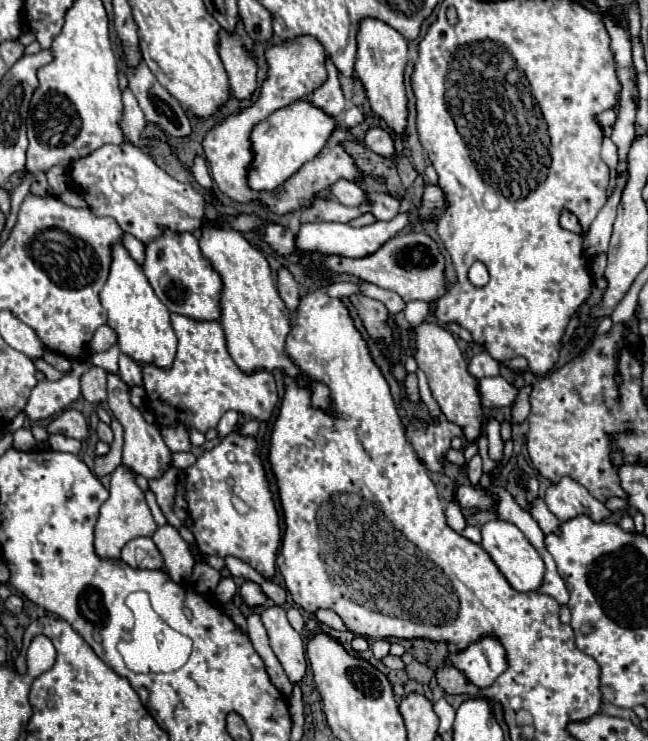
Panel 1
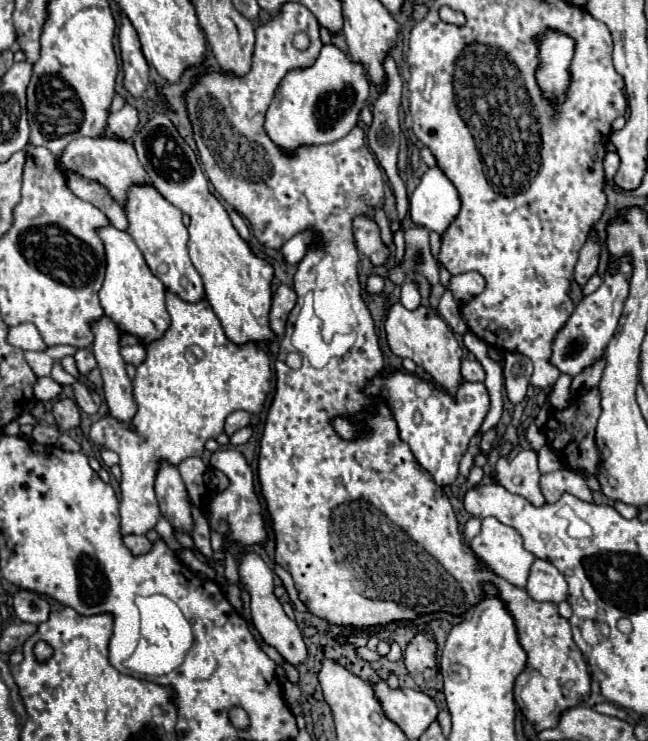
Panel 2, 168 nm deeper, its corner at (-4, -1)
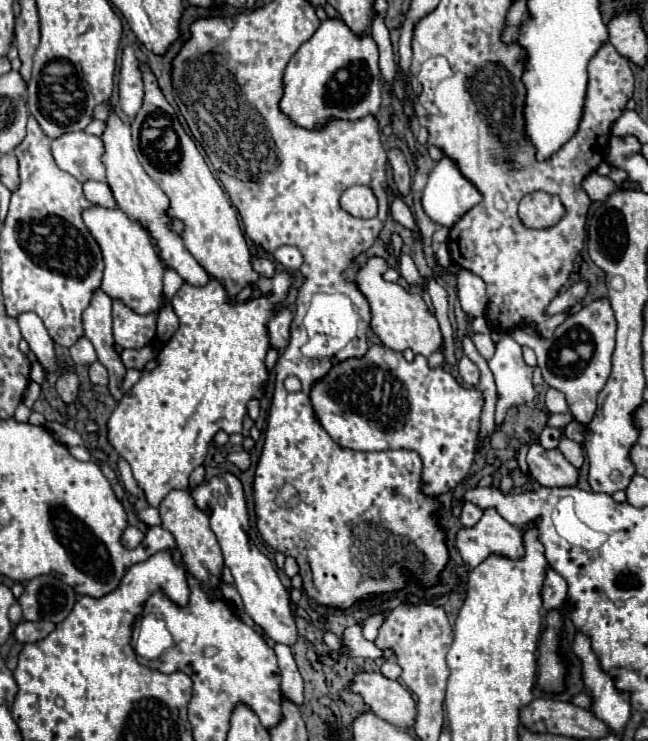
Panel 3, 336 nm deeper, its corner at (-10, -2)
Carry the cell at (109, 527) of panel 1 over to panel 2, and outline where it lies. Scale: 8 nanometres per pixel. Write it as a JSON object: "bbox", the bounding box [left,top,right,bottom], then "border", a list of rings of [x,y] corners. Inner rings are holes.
{"bbox":[90,291,272,535],"border":[[[168,291],[166,309],[170,313],[170,327],[166,329],[162,339],[156,339],[146,345],[148,357],[142,365],[138,365],[136,377],[132,379],[134,401],[138,405],[134,419],[130,423],[124,423],[124,421],[114,419],[112,415],[106,415],[98,419],[96,423],[92,423],[90,427],[90,439],[100,449],[116,451],[120,457],[122,535],[128,535],[128,533],[144,535],[148,529],[154,529],[156,521],[160,519],[160,509],[154,495],[154,479],[158,475],[158,467],[162,465],[162,461],[178,467],[180,461],[192,455],[202,455],[204,443],[212,437],[218,437],[224,431],[224,421],[232,411],[242,409],[248,413],[258,413],[264,407],[264,401],[270,393],[272,369],[270,369],[266,347],[258,347],[258,343],[254,341],[248,341],[242,345],[232,343],[226,337],[218,317],[214,315],[206,299],[200,299],[198,303],[188,303]]]}

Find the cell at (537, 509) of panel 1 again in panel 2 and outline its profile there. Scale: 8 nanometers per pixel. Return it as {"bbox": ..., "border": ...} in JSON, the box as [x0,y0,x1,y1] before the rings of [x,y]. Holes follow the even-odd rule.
{"bbox":[496,449,544,505],"border":[[[534,449],[520,451],[512,461],[498,459],[496,473],[500,485],[504,485],[510,493],[526,497],[532,501],[532,505],[544,505],[544,497],[538,485],[538,453]]]}

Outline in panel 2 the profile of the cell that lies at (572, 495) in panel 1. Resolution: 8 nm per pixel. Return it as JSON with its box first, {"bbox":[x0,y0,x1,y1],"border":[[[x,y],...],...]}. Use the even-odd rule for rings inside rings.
{"bbox":[540,469,592,501],"border":[[[558,469],[546,475],[540,475],[540,489],[546,501],[558,501],[562,493],[572,493],[582,501],[592,501],[592,491],[586,481],[570,469]]]}

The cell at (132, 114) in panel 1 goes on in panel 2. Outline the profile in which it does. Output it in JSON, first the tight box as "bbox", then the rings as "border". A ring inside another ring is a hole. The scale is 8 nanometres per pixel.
{"bbox":[104,105,138,141],"border":[[[124,105],[118,113],[112,113],[108,117],[108,123],[106,123],[104,133],[108,137],[126,141],[136,131],[136,125],[138,125],[138,111],[132,105]]]}

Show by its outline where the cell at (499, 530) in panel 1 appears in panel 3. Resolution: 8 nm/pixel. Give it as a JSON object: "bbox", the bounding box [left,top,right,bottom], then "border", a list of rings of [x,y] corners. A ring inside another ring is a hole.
{"bbox":[456,508,522,568],"border":[[[488,508],[474,528],[458,532],[456,546],[470,568],[482,564],[490,554],[522,558],[522,530],[508,524],[494,508]]]}

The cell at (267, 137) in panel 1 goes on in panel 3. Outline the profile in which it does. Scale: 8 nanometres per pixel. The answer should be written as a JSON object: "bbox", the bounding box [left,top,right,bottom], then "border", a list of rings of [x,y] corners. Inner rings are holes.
{"bbox":[280,20,380,130],"border":[[[326,20],[320,24],[316,34],[300,46],[288,64],[288,76],[284,74],[284,96],[280,110],[296,126],[308,130],[320,130],[332,120],[352,120],[374,116],[380,108],[380,70],[378,70],[378,48],[372,36],[356,36],[342,20]]]}

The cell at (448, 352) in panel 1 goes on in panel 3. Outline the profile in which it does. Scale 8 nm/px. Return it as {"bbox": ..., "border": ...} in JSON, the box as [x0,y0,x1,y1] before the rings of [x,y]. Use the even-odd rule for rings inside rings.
{"bbox":[356,258,444,358],"border":[[[370,258],[366,262],[366,266],[360,268],[356,274],[356,284],[358,284],[360,292],[368,298],[370,308],[372,308],[372,322],[370,322],[372,332],[376,332],[380,336],[384,346],[398,350],[398,352],[404,352],[406,348],[410,348],[414,354],[428,358],[436,350],[444,350],[444,336],[440,332],[438,320],[428,310],[420,292],[410,294],[400,284],[386,282],[382,278],[386,268],[388,268],[388,264],[384,258]]]}

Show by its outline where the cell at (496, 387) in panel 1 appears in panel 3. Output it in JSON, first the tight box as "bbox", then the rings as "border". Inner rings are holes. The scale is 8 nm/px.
{"bbox":[312,346,484,496],"border":[[[370,346],[362,358],[350,358],[336,364],[322,380],[312,386],[312,406],[316,410],[322,428],[344,448],[352,450],[388,450],[388,448],[410,448],[422,458],[422,482],[424,494],[440,496],[460,484],[472,468],[480,414],[484,406],[482,392],[478,388],[460,386],[442,368],[430,368],[426,358],[416,356],[414,362],[406,362],[404,356],[386,346]]]}

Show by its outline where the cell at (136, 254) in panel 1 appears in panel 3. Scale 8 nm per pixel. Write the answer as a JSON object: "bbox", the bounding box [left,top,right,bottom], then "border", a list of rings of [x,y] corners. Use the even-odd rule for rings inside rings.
{"bbox":[84,182,116,208],"border":[[[86,182],[84,184],[84,196],[98,206],[106,206],[106,208],[116,208],[116,200],[114,194],[110,190],[108,184],[104,182]]]}

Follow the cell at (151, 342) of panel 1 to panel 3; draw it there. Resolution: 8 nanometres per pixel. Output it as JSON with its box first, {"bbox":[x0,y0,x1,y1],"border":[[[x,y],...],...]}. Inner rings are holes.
{"bbox":[84,206,164,314],"border":[[[92,206],[84,212],[84,224],[96,238],[104,258],[104,278],[102,290],[112,298],[124,302],[136,314],[152,314],[162,308],[162,276],[164,266],[160,264],[156,250],[150,242],[146,230],[132,222],[120,208],[108,210],[102,206]]]}

